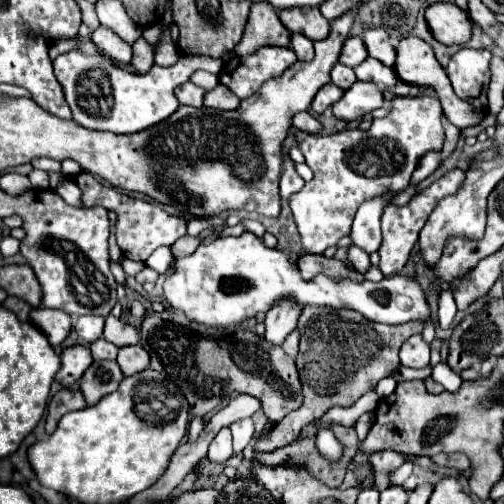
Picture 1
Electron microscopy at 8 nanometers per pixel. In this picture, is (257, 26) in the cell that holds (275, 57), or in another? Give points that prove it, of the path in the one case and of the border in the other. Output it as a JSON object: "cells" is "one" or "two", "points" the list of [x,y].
{"cells":"two","points":[[233,57],[244,59],[245,57],[254,54],[254,52],[257,52],[260,48],[265,48],[266,46],[290,47]]}

